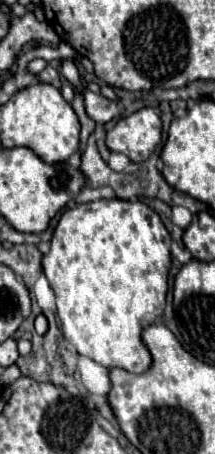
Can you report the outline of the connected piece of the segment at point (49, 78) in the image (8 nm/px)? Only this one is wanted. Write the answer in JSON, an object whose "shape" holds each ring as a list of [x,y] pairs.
{"shape":[[[48,64],[40,74],[38,74],[38,82],[44,82],[44,84],[52,84],[56,88],[62,88],[62,82],[60,82],[60,76],[58,72]]]}

